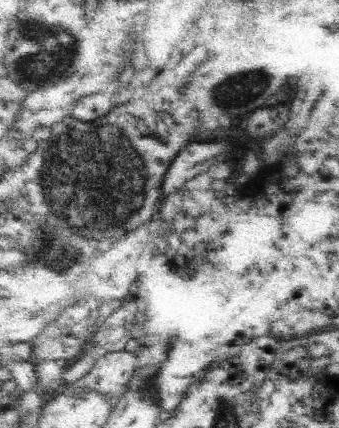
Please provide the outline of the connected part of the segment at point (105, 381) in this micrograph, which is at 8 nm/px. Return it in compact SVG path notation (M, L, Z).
M131 346L123 351L109 352L95 361L89 372L81 377L79 384L114 402L126 391L137 364L137 355L132 354Z

